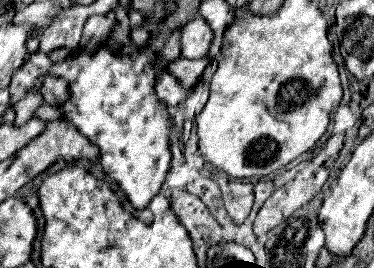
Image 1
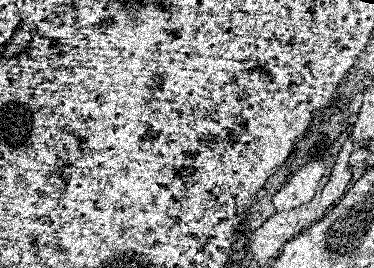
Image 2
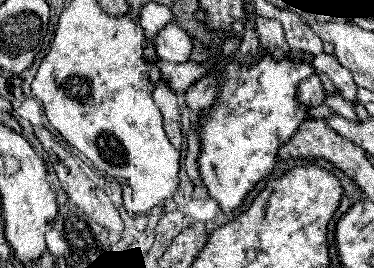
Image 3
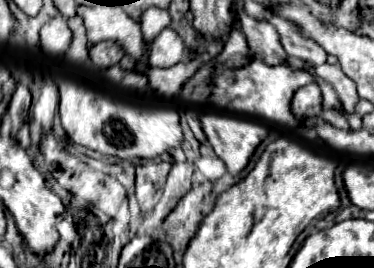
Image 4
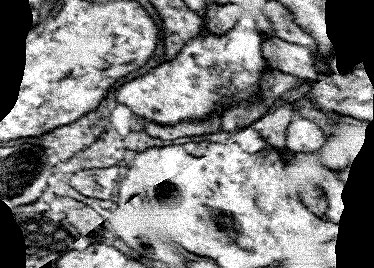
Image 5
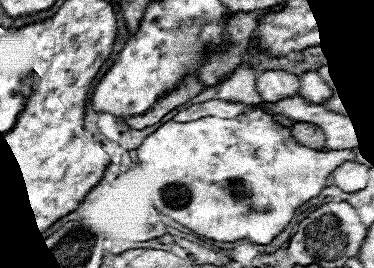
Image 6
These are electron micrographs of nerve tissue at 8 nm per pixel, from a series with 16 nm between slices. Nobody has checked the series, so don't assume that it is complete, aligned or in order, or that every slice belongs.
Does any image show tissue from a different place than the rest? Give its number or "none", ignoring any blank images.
2

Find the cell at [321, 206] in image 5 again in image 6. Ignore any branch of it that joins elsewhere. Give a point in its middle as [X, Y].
[307, 135]

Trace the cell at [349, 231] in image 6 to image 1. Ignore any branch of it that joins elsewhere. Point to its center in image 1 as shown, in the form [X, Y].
[365, 31]

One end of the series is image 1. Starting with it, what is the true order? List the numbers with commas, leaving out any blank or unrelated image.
1, 3, 4, 5, 6

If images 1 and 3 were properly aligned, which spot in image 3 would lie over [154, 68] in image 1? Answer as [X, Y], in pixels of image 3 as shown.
[215, 75]

